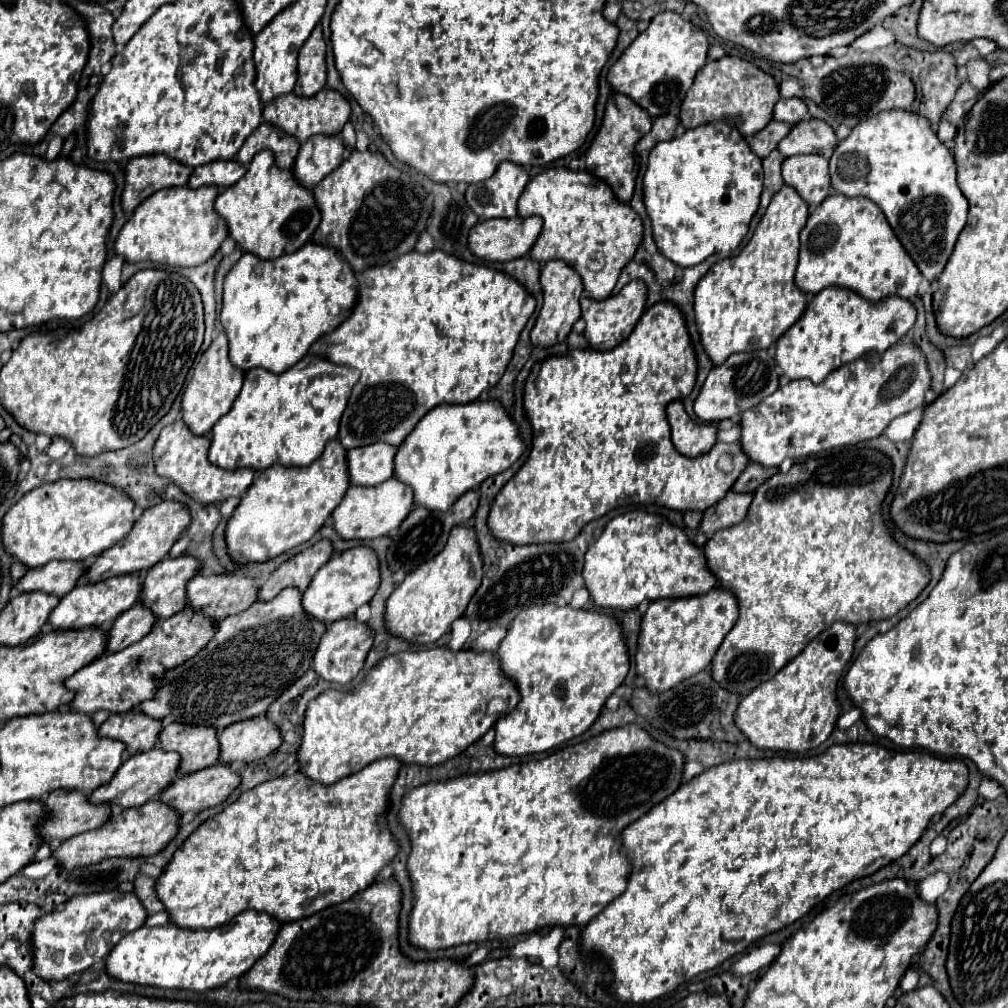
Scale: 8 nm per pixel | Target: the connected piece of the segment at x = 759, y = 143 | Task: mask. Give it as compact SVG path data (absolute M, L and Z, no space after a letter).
M769 121L765 129L761 129L759 133L755 133L755 135L749 139L751 151L753 151L759 159L765 159L765 157L779 145L779 141L789 133L789 129L791 129L789 123Z

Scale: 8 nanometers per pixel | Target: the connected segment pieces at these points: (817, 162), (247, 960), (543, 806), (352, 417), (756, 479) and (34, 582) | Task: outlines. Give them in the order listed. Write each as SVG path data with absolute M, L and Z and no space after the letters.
M795 155L783 161L783 183L793 187L811 209L829 195L831 181L827 163L823 155Z
M243 911L243 915L237 915L231 923L227 923L227 927L215 927L215 931L183 931L173 923L165 923L161 927L141 927L139 931L125 935L109 951L105 971L109 977L123 983L205 993L247 973L271 947L279 927L279 921L259 911Z
M625 725L541 761L413 789L403 797L397 813L411 841L407 873L415 903L409 913L409 943L437 951L473 941L505 941L543 927L587 925L627 885L631 867L615 837L681 785L683 763L679 751L653 741L637 725Z
M437 249L429 251L429 253L409 251L407 255L401 255L399 259L393 259L391 263L369 267L367 271L357 275L357 281L359 281L359 293L357 293L357 303L355 303L351 315L345 319L345 323L341 323L335 331L323 335L309 349L311 355L323 357L323 359L327 359L327 361L331 361L335 365L347 365L347 367L357 369L361 373L361 377L359 377L359 381L357 381L357 385L355 385L355 389L353 389L353 393L349 397L347 409L345 409L345 413L341 417L341 425L339 425L339 441L341 441L341 445L345 449L371 445L371 443L377 443L377 441L385 441L385 443L391 443L393 447L399 447L401 441L419 423L419 419L429 409L433 409L435 405L441 405L441 403L471 403L471 401L479 399L485 391L489 391L501 379L507 363L511 361L511 355L513 355L515 343L519 339L519 333L527 325L529 317L535 311L535 299L513 277L509 277L509 275L505 275L501 271L495 271L491 267L485 267L485 265L475 265L475 263L461 261L455 255L447 255L447 253L437 251Z
M749 463L747 469L739 475L739 479L735 481L735 485L731 487L731 491L737 491L737 493L753 493L763 481L767 481L771 475L775 475L777 469L771 467L771 469L765 469L765 467L757 467L755 463Z
M51 561L43 567L27 569L27 573L13 585L17 593L31 593L31 591L45 591L57 597L63 597L71 591L77 581L83 577L85 565L75 561Z

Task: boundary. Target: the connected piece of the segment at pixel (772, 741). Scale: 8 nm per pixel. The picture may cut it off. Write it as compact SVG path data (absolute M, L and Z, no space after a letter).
M835 623L819 633L783 671L773 675L767 683L751 691L735 711L735 725L757 749L803 753L821 745L833 731L839 717L839 703L835 697L837 681L851 659L855 643L855 627L849 623Z

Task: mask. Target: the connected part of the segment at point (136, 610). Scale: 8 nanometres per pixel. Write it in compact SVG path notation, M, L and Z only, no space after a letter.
M135 603L131 609L121 613L117 617L117 621L111 625L111 629L107 631L105 653L117 653L117 651L129 647L131 643L143 639L151 631L153 623L155 623L153 613L147 607L143 607L141 603Z

